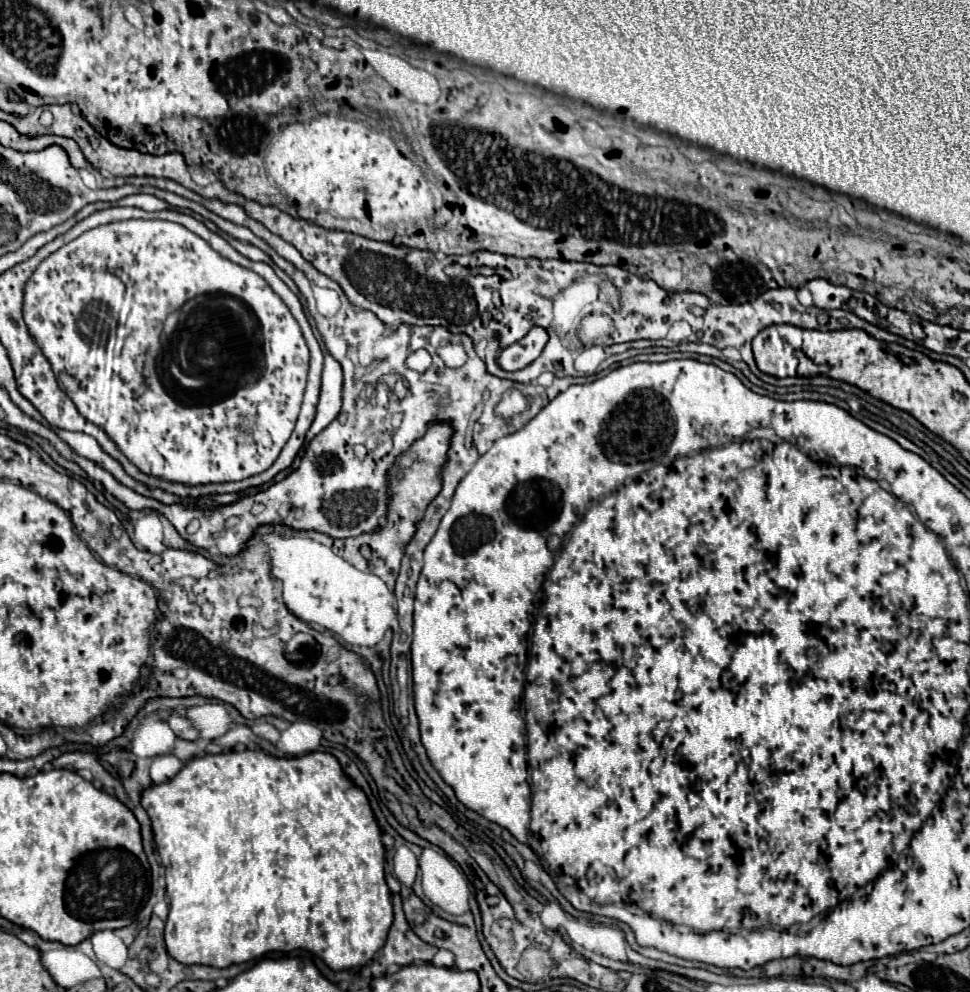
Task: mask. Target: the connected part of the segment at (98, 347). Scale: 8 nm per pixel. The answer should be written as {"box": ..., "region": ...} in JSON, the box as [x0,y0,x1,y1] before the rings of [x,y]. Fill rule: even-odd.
{"box":[24,219,308,485],"region":[[[130,219],[130,221],[120,221],[120,223],[108,223],[108,225],[102,225],[102,227],[96,227],[96,229],[90,229],[86,231],[84,235],[80,235],[78,239],[74,239],[72,243],[60,247],[56,253],[52,253],[48,259],[44,259],[38,269],[34,271],[34,275],[30,277],[30,281],[26,283],[26,289],[24,289],[24,321],[28,325],[28,331],[30,335],[34,337],[34,341],[40,345],[42,353],[46,355],[46,359],[50,361],[54,373],[58,375],[58,379],[70,379],[68,373],[72,376],[70,379],[70,385],[66,387],[66,393],[68,397],[74,401],[74,405],[78,407],[78,411],[88,419],[92,421],[94,425],[102,427],[110,439],[122,449],[122,453],[144,473],[152,473],[156,477],[162,477],[162,479],[168,479],[168,481],[178,481],[178,483],[186,483],[186,485],[198,485],[198,483],[222,483],[222,481],[240,481],[240,479],[246,479],[250,475],[258,475],[262,471],[266,471],[274,459],[278,457],[278,453],[282,451],[282,447],[286,445],[286,441],[290,439],[292,431],[294,431],[294,423],[296,423],[296,417],[298,417],[298,411],[300,411],[300,403],[302,403],[302,393],[304,393],[304,387],[306,387],[306,375],[308,375],[308,347],[304,343],[304,337],[302,337],[302,331],[296,323],[296,319],[290,315],[288,307],[284,305],[284,301],[268,287],[268,283],[256,275],[254,271],[250,269],[244,269],[224,257],[220,257],[204,239],[200,239],[196,233],[188,231],[186,227],[178,225],[178,223],[170,223],[170,221],[142,221],[142,219]],[[204,293],[228,293],[232,297],[238,297],[240,301],[244,301],[256,315],[258,319],[258,325],[260,325],[260,335],[262,335],[262,351],[264,351],[264,371],[260,375],[260,379],[250,385],[250,387],[242,387],[238,389],[232,397],[224,399],[224,401],[218,401],[214,405],[206,405],[206,407],[186,407],[186,405],[180,405],[176,399],[172,399],[158,375],[156,375],[156,369],[154,369],[154,363],[156,363],[157,356],[162,351],[161,337],[162,329],[164,325],[164,319],[178,311],[186,301],[190,301],[192,297],[196,295],[204,295]],[[72,327],[76,327],[76,331],[80,331],[80,335],[72,335]]]}

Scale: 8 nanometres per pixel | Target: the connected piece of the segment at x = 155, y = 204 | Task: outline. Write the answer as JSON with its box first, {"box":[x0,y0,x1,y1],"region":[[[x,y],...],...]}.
{"box":[110,195,160,211],"region":[[[128,195],[110,207],[140,207],[144,211],[160,211],[160,199],[152,195]]]}

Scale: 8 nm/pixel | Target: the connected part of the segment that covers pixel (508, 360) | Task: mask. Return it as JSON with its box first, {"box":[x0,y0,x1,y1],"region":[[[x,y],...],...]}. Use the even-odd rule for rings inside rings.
{"box":[498,327,548,371],"region":[[[534,327],[526,337],[512,343],[510,347],[504,347],[498,353],[498,365],[504,371],[524,369],[524,365],[532,363],[540,355],[546,341],[548,341],[548,333],[542,327]]]}

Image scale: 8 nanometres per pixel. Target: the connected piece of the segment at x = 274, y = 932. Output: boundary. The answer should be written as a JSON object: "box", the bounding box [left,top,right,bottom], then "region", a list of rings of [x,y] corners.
{"box":[142,751,394,971],"region":[[[228,751],[220,755],[196,757],[174,779],[146,789],[142,793],[142,807],[152,819],[152,831],[162,863],[168,863],[168,869],[164,873],[166,893],[170,897],[170,915],[166,919],[166,945],[168,953],[176,961],[184,965],[200,963],[214,967],[230,967],[260,959],[268,953],[290,953],[296,949],[306,949],[318,955],[332,971],[346,971],[368,965],[374,955],[384,947],[394,915],[390,889],[384,877],[382,833],[376,825],[368,797],[344,775],[334,755],[316,751],[302,757],[276,759],[272,755],[266,755],[264,751]]]}

